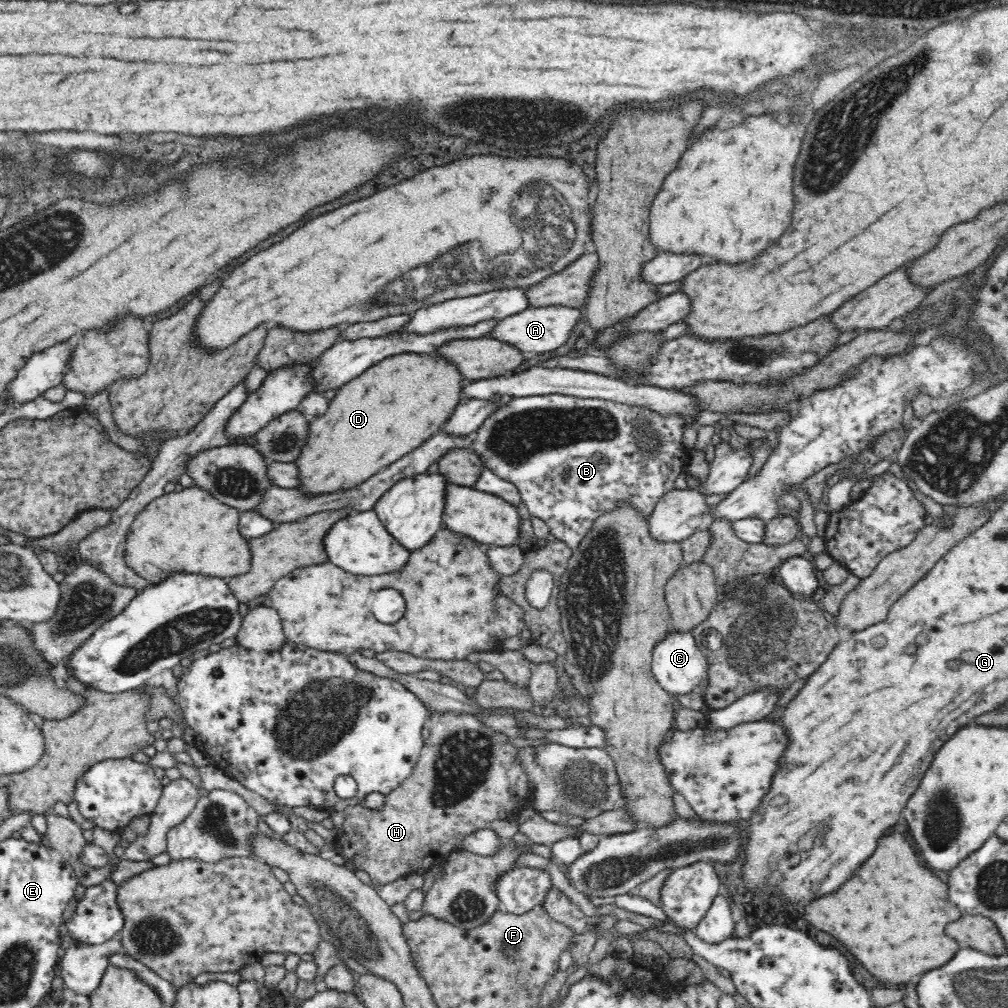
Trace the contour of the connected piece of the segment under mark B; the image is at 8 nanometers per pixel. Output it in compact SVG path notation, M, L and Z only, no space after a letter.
M547 394L544 396L525 396L512 398L504 405L500 404L496 410L484 420L480 428L475 432L475 438L467 447L480 457L480 462L485 468L490 469L496 476L514 484L519 490L521 502L528 508L531 516L536 516L547 523L550 532L559 540L564 541L572 549L578 548L582 539L587 536L588 531L593 527L595 520L603 514L609 513L618 507L630 505L634 507L644 519L648 520L651 512L664 494L674 488L674 482L680 474L686 472L688 450L683 446L684 429L689 422L681 414L660 414L644 406L630 406L613 400L602 400L601 398L576 398L564 394Z

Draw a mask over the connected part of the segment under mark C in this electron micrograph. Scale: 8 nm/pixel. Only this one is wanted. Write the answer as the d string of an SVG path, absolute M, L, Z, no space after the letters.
M674 631L673 633L662 640L652 654L651 671L655 676L656 682L664 689L669 695L686 696L692 691L698 691L702 680L707 679L707 670L709 664L707 663L706 655L700 650L693 634L686 632Z

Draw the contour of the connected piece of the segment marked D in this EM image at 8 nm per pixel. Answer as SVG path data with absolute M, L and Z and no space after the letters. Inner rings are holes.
M397 354L378 361L364 374L343 384L329 397L326 412L308 424L308 438L294 460L300 470L300 488L304 494L330 494L346 488L354 488L388 468L402 456L418 448L425 440L440 432L440 428L456 405L462 393L462 375L456 365L429 354ZM324 458L358 458L358 460L324 460Z

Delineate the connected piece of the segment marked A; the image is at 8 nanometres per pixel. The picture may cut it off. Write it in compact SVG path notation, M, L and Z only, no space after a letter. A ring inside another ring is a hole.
M564 306L528 308L498 321L498 324L488 334L484 334L484 337L492 337L492 339L499 340L502 343L508 343L521 353L536 352L542 354L550 352L562 346L570 332L575 331L582 324L580 312L580 309Z

